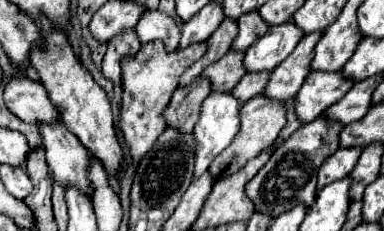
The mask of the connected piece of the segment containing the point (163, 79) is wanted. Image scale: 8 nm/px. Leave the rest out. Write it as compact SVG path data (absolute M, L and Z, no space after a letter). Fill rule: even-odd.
M151 41L143 45L135 55L127 55L121 61L123 69L123 93L121 93L121 113L119 113L119 129L125 135L127 147L131 149L133 161L141 161L141 157L151 149L151 145L157 141L159 133L163 133L165 119L163 111L167 109L173 91L179 85L179 77L185 71L187 65L191 65L195 59L203 57L207 51L207 43L193 43L187 49L175 49L167 51L163 41Z

